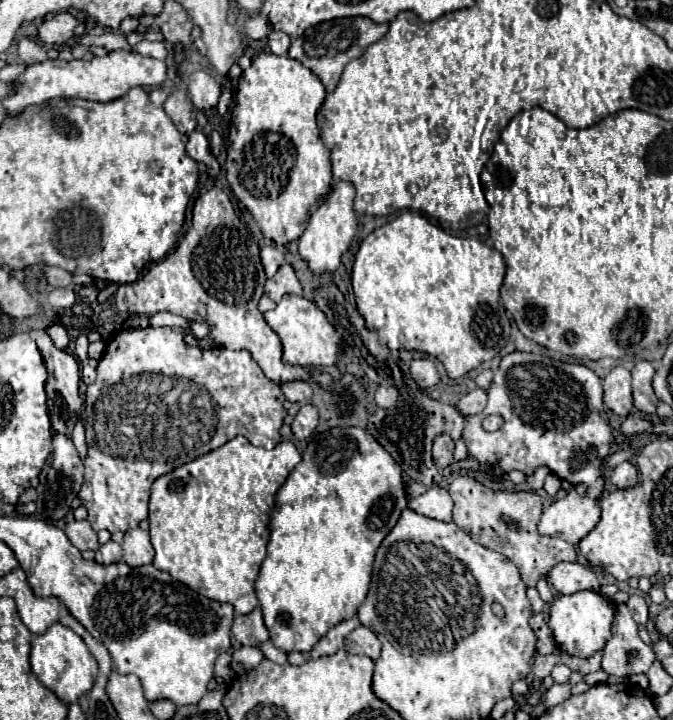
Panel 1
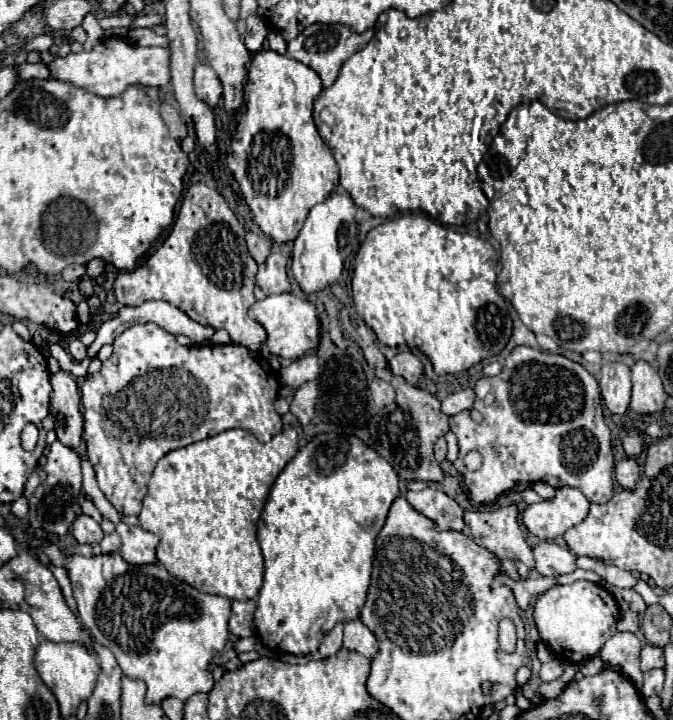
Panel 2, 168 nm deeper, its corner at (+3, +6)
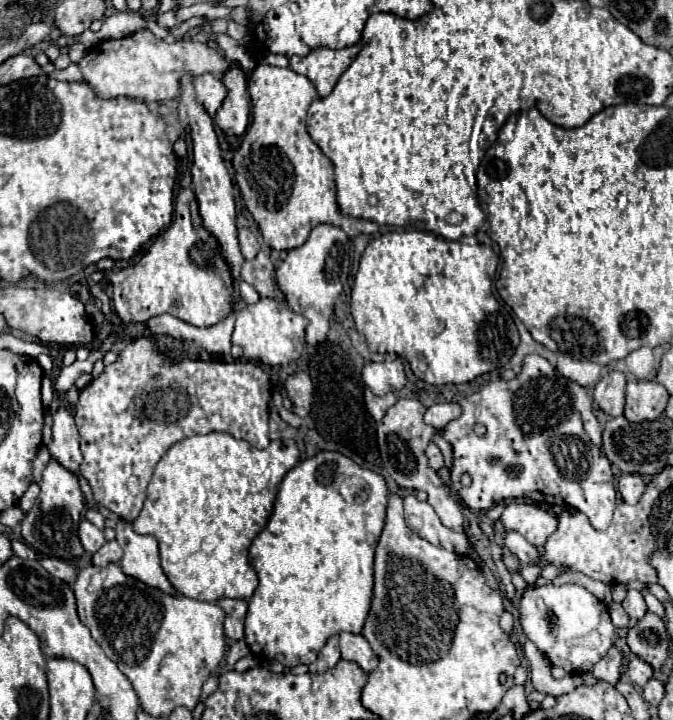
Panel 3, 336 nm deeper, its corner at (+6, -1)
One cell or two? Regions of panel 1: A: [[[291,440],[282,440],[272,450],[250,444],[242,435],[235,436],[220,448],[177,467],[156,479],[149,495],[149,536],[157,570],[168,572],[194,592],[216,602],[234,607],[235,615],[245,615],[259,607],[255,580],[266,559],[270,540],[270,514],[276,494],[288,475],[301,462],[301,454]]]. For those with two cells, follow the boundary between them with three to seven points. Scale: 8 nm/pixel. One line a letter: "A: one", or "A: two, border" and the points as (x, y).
A: one

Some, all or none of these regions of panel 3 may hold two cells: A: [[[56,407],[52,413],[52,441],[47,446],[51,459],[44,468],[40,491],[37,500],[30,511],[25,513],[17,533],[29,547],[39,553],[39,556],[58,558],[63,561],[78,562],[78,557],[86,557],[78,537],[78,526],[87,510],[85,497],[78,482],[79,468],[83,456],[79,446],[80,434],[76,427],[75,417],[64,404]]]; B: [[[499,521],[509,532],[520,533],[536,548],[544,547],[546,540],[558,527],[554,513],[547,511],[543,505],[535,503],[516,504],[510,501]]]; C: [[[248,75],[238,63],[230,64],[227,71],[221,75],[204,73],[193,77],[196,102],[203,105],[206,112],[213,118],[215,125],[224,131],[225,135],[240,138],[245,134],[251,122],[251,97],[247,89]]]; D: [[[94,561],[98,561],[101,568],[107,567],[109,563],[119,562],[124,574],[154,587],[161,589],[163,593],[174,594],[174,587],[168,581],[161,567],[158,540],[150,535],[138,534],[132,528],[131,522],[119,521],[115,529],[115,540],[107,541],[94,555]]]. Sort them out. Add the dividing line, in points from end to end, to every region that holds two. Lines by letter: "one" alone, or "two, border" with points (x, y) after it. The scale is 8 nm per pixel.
A: two, border (51, 458), (55, 458), (62, 465), (78, 474)
B: one
C: two, border (220, 75), (221, 82), (226, 89), (226, 94), (213, 118)
D: two, border (114, 540), (121, 546), (122, 550), (119, 562)

